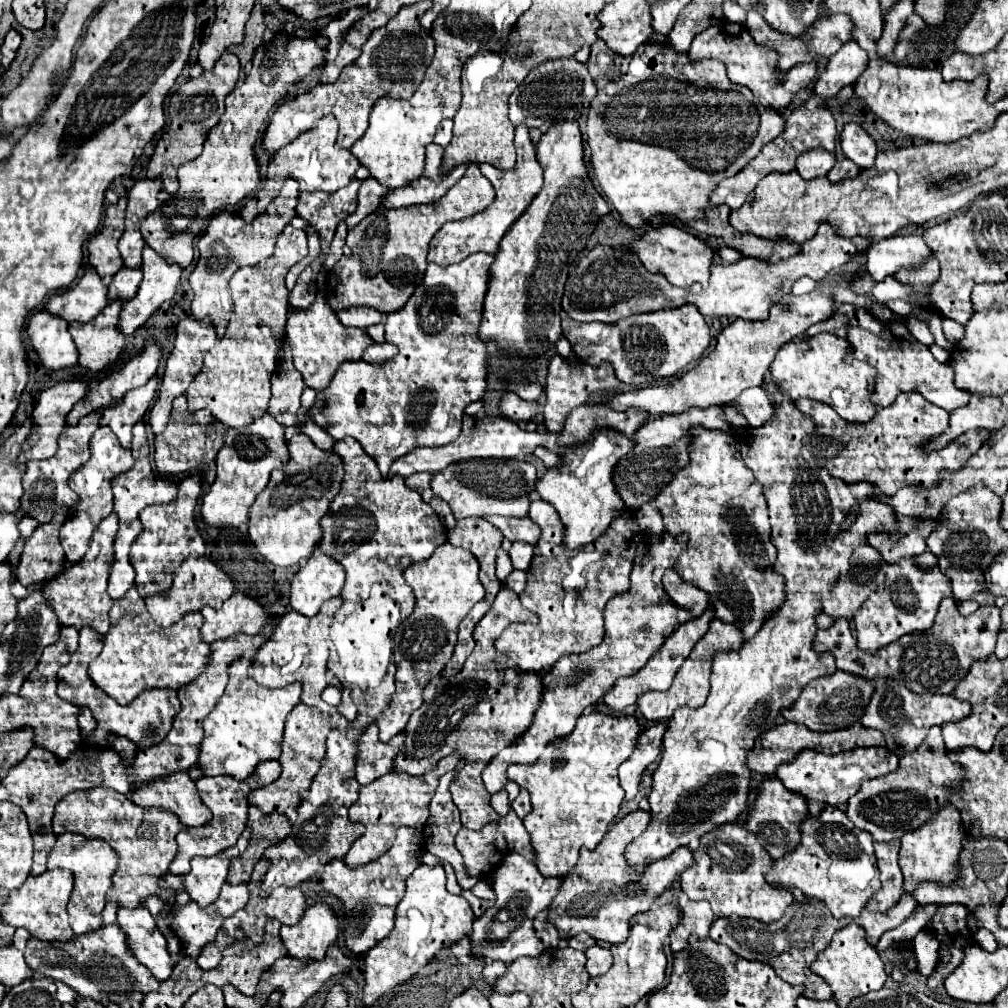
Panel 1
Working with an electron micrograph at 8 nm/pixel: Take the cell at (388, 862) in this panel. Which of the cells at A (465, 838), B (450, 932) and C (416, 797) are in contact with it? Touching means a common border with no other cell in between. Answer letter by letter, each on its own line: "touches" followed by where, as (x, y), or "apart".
A: apart
B: touches (394, 913)
C: touches (383, 852)

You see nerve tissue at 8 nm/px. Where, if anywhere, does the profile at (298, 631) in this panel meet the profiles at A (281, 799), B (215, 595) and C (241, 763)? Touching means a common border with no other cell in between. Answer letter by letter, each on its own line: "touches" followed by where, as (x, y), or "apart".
A: touches (310, 705)
B: apart
C: touches (276, 687)

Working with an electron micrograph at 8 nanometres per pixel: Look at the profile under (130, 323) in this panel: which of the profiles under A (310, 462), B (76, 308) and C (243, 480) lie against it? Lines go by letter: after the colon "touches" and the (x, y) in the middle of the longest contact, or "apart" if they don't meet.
A: apart
B: apart
C: apart

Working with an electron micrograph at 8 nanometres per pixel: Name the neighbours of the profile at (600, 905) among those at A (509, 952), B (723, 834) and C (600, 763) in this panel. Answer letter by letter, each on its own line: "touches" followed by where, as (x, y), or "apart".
A: touches (555, 894)
B: touches (690, 865)
C: touches (589, 849)

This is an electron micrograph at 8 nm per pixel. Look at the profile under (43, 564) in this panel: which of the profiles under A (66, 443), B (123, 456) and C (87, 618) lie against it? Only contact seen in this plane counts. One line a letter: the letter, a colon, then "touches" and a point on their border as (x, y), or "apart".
A: touches (51, 518)
B: touches (60, 529)
C: touches (59, 572)

